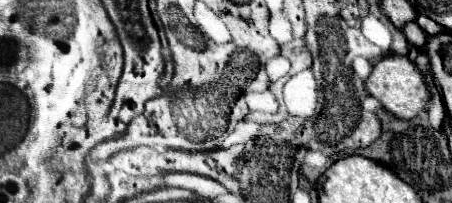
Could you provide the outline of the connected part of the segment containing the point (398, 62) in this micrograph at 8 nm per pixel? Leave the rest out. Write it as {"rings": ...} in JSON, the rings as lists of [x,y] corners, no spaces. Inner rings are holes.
{"rings":[[[389,54],[389,56],[381,58],[375,64],[369,78],[365,80],[365,86],[371,96],[381,100],[385,110],[389,110],[393,116],[397,116],[401,120],[415,118],[427,106],[427,102],[431,98],[429,90],[425,86],[425,80],[423,80],[421,72],[417,70],[417,66],[407,56],[397,56],[397,54]]]}

